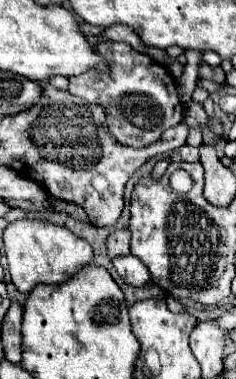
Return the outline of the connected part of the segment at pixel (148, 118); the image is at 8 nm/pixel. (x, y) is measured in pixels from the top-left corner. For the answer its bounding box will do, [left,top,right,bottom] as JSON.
[68,41,182,147]

